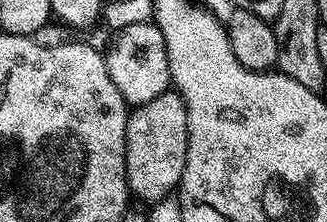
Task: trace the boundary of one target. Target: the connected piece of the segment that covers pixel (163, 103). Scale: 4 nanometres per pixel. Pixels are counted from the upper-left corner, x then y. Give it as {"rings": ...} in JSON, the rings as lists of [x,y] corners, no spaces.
{"rings":[[[174,89],[164,91],[154,101],[146,101],[141,107],[131,108],[126,121],[126,177],[128,190],[133,196],[145,199],[148,205],[157,203],[159,199],[169,198],[179,188],[182,169],[186,165],[186,149],[188,148],[188,122],[186,121],[186,105],[182,97]]]}

